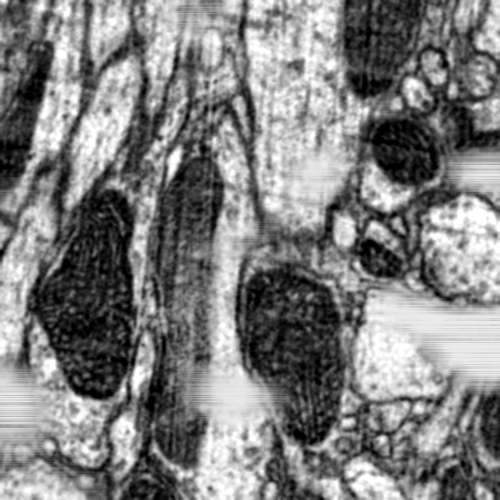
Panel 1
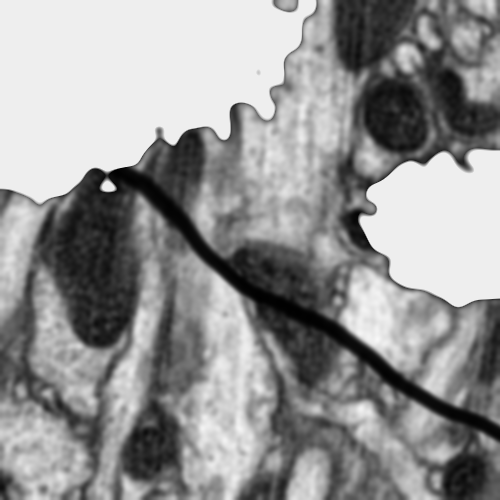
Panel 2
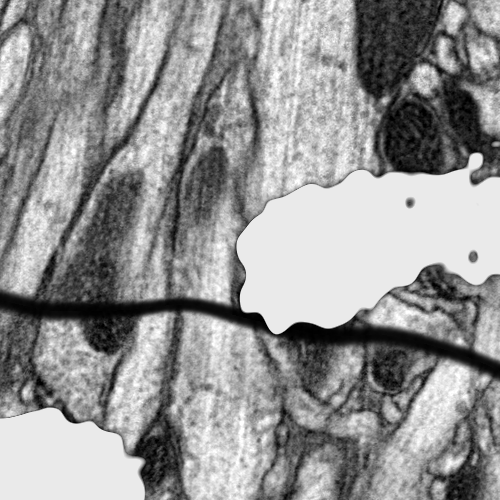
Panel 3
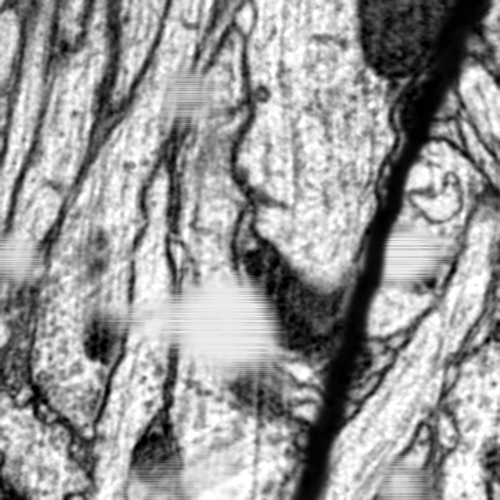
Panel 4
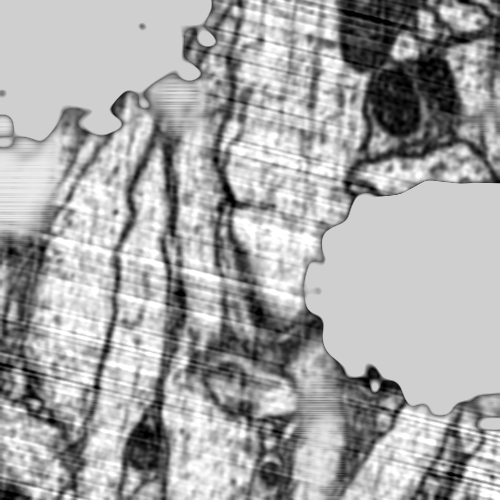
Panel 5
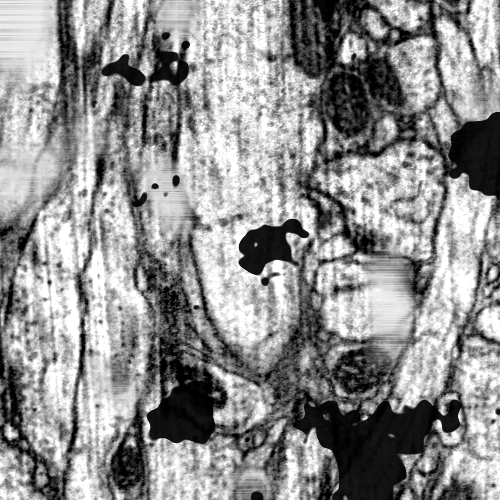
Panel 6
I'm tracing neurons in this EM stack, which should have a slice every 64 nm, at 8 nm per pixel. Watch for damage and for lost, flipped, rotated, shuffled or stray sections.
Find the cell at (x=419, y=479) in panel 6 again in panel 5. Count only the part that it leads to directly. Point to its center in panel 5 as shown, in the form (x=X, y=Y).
(x=432, y=486)

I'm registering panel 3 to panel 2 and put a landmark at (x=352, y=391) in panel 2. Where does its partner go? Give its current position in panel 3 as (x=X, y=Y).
(x=355, y=403)

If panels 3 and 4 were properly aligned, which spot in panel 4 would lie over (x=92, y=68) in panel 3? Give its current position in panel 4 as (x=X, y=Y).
(x=84, y=51)

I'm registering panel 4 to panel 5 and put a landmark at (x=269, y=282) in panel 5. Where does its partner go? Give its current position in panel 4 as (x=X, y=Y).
(x=295, y=289)

